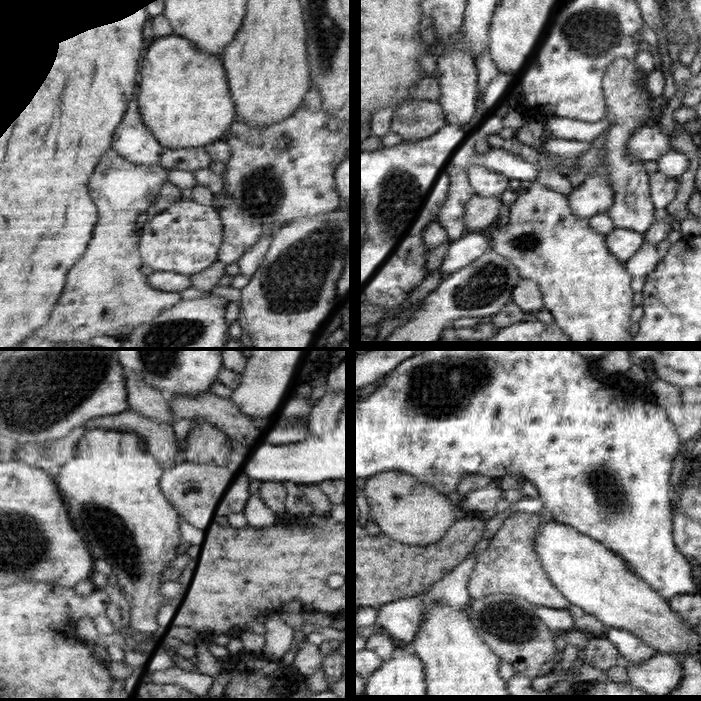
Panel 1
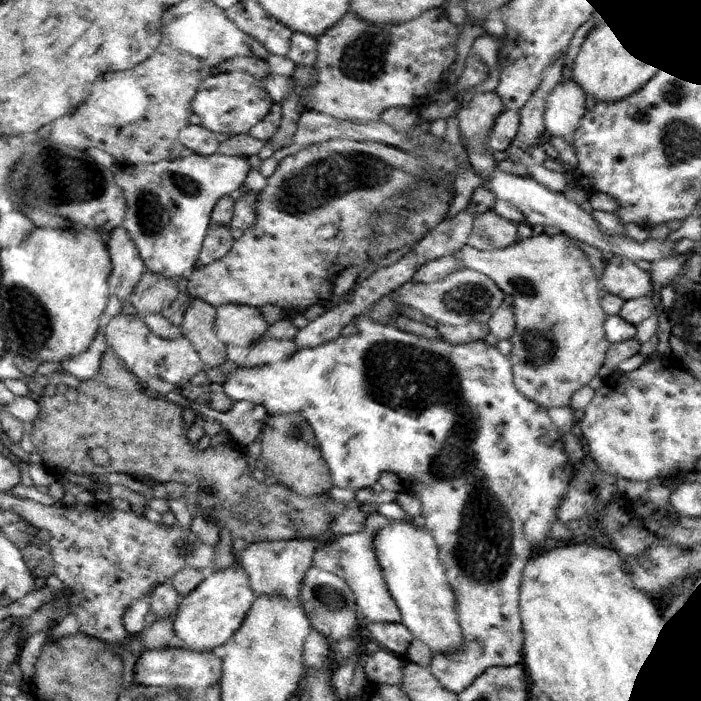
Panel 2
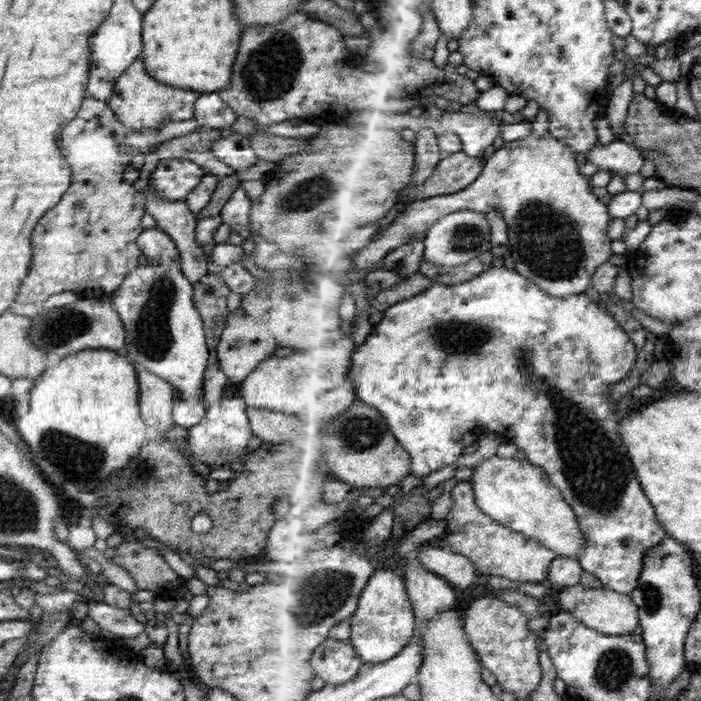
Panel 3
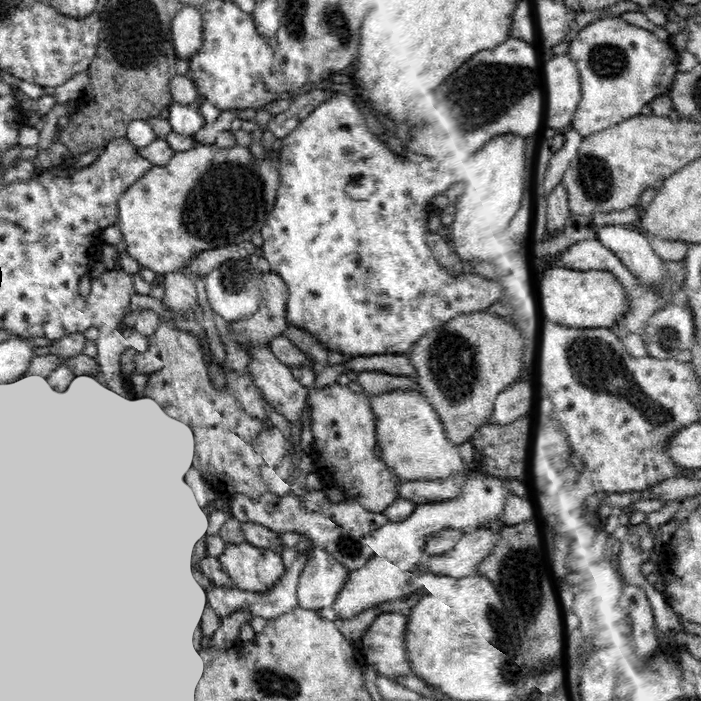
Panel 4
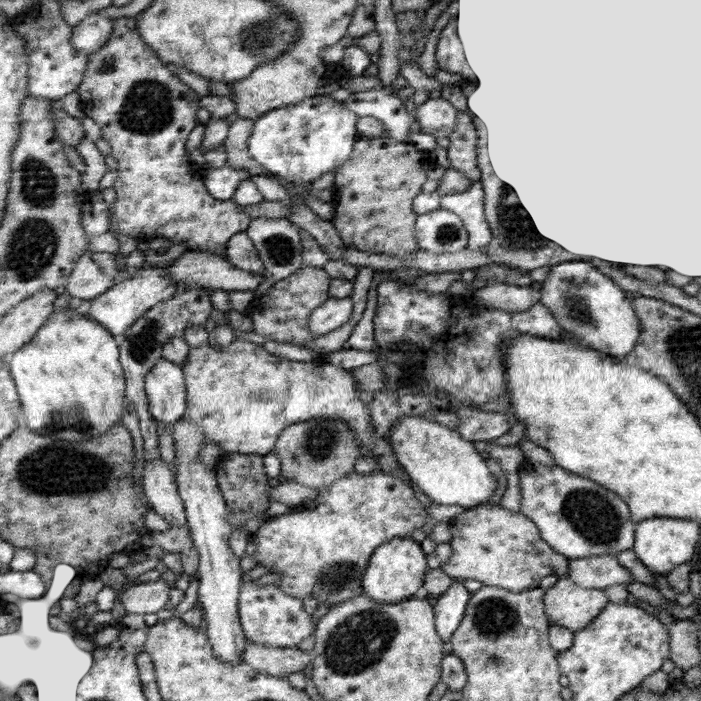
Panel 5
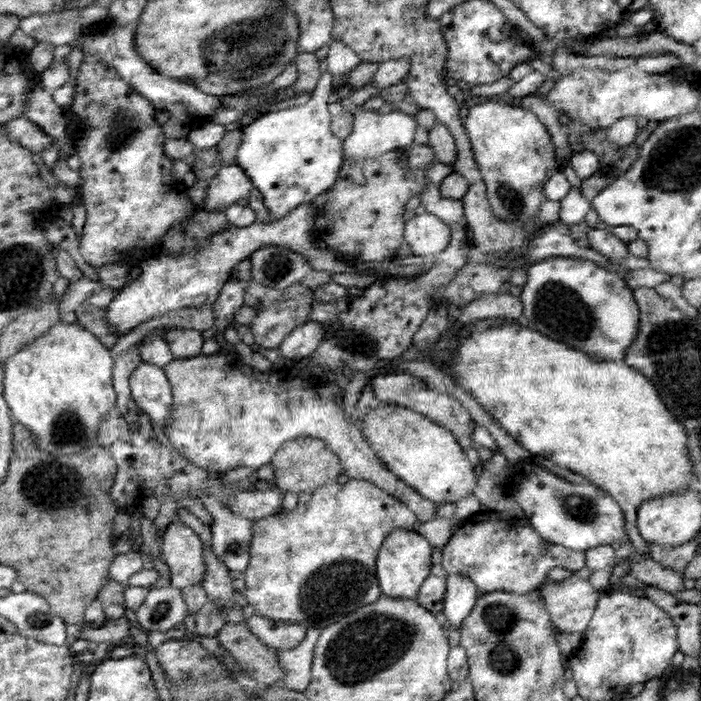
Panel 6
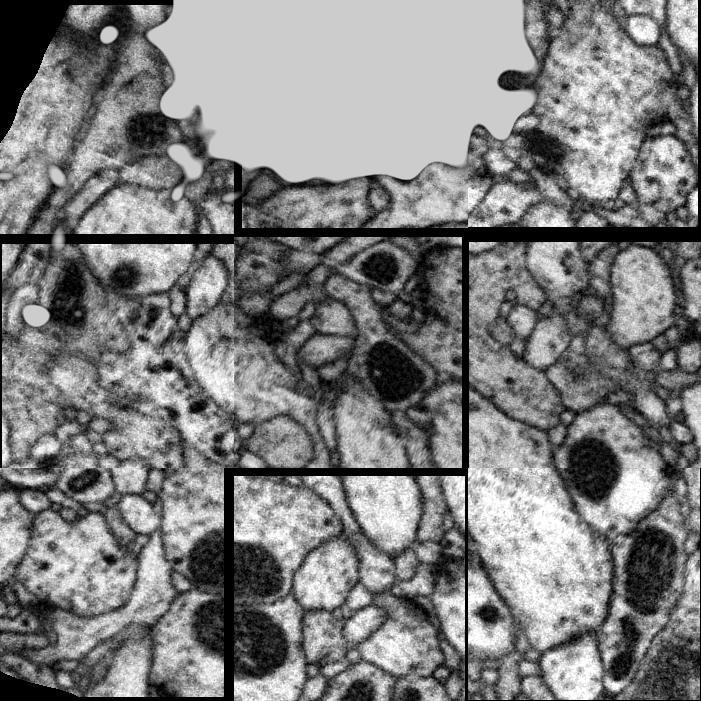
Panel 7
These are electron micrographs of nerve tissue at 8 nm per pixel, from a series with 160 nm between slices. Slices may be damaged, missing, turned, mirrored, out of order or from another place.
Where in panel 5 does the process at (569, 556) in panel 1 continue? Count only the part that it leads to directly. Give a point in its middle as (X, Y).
(441, 463)

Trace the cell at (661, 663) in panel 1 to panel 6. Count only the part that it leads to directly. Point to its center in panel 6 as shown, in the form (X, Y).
(570, 602)

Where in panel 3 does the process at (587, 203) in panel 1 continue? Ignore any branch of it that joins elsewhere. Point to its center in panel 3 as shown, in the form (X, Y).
(618, 157)

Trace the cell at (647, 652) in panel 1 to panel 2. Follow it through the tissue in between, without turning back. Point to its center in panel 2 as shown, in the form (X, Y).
(487, 466)

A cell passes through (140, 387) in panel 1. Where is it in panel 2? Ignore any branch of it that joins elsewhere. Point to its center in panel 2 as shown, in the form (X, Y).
(128, 268)

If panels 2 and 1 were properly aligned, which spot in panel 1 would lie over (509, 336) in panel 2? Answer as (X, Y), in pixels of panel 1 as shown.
(537, 298)

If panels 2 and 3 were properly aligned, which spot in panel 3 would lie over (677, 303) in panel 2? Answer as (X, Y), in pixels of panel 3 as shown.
(652, 150)

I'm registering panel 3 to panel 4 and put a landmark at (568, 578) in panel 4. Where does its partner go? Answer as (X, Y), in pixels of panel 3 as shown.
(120, 548)

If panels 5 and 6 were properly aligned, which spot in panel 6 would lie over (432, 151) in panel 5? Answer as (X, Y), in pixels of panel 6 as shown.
(413, 157)

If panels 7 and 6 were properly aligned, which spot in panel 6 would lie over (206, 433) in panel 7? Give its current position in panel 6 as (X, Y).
(222, 493)

